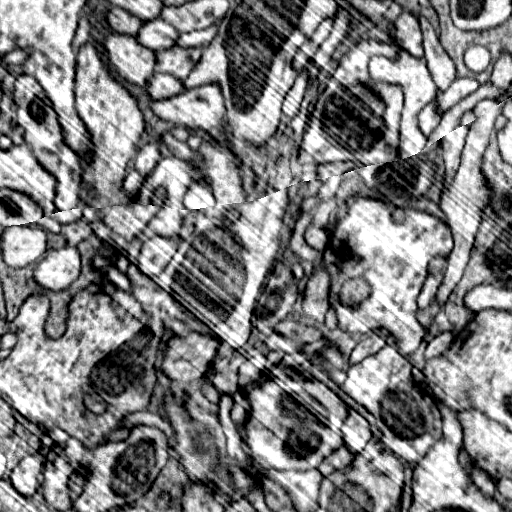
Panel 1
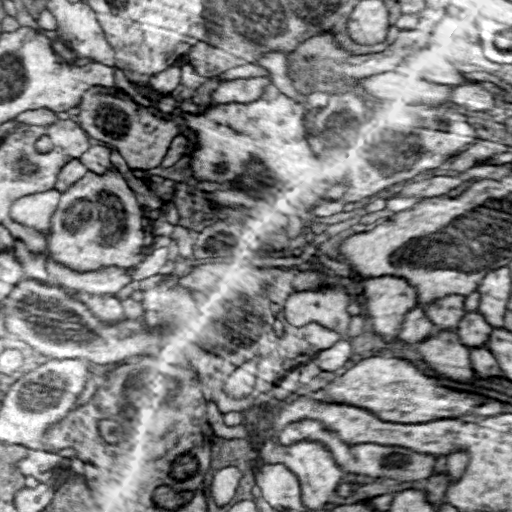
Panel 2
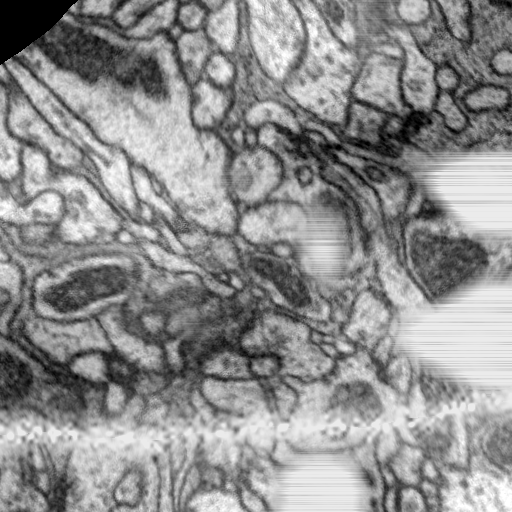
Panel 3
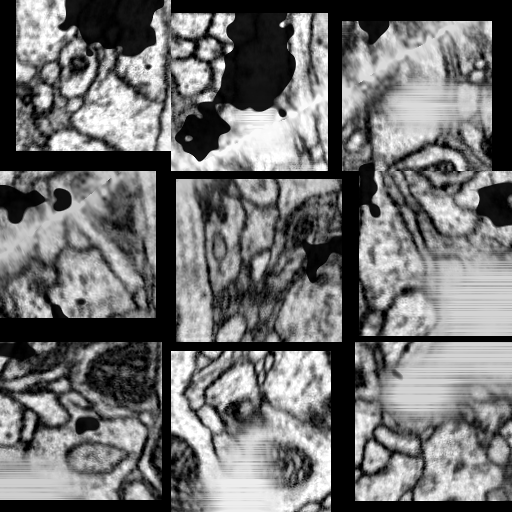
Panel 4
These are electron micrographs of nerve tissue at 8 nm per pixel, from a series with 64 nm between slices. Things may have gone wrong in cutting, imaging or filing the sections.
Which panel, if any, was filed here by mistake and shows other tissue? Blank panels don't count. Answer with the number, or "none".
none

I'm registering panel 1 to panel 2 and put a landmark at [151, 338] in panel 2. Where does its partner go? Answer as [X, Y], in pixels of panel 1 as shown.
[177, 372]

